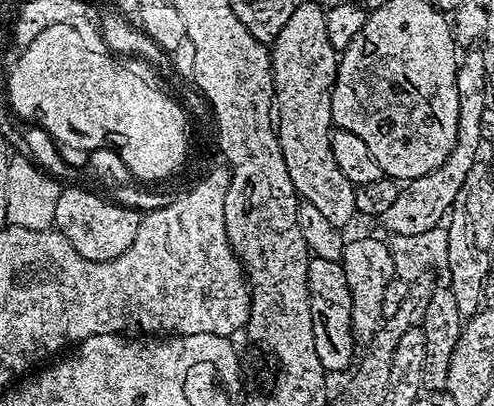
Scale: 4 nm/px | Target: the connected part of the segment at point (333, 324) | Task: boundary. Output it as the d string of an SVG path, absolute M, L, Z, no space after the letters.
M311 258L308 265L308 293L312 309L312 337L316 337L316 357L320 357L320 365L324 365L327 373L342 371L346 366L349 368L356 359L356 336L352 321L352 297L341 262Z

